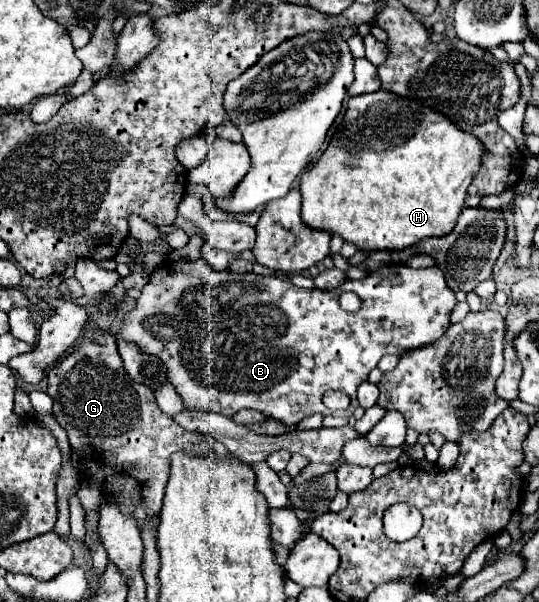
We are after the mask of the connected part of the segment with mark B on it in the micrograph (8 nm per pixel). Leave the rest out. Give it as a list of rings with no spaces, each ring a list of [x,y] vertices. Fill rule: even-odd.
[[[199,258],[195,262],[187,262],[187,260],[179,260],[179,262],[173,262],[173,264],[165,264],[169,268],[157,268],[151,276],[149,276],[149,282],[143,286],[143,292],[141,292],[141,298],[137,300],[135,308],[125,316],[123,324],[121,324],[121,330],[115,334],[115,338],[127,338],[129,342],[135,342],[141,346],[141,350],[145,350],[147,354],[153,354],[157,358],[163,360],[163,364],[167,366],[167,378],[169,382],[175,386],[177,394],[183,398],[183,404],[187,408],[195,408],[195,410],[209,410],[209,412],[217,412],[217,414],[223,414],[223,416],[231,416],[235,412],[239,412],[241,408],[251,408],[251,410],[257,410],[257,412],[263,412],[267,416],[273,416],[273,418],[279,418],[281,422],[285,422],[289,428],[299,424],[303,418],[311,416],[311,414],[323,414],[323,416],[343,416],[343,418],[349,418],[353,416],[355,408],[359,406],[357,402],[357,386],[361,382],[367,380],[369,372],[377,366],[377,362],[385,356],[385,354],[405,354],[409,350],[415,350],[415,348],[421,348],[421,346],[427,346],[427,344],[433,344],[437,342],[449,328],[449,318],[451,318],[451,312],[453,308],[457,306],[457,298],[455,298],[455,292],[447,286],[445,282],[445,276],[443,272],[437,268],[437,266],[431,266],[431,268],[409,268],[405,264],[395,264],[395,266],[383,266],[383,268],[377,268],[373,272],[369,272],[363,280],[345,280],[341,286],[337,286],[335,290],[319,290],[319,288],[299,288],[295,286],[291,280],[287,278],[277,278],[277,276],[259,276],[255,272],[247,272],[247,274],[233,274],[229,270],[213,270],[205,258]],[[343,292],[355,292],[359,298],[361,298],[361,308],[357,312],[345,312],[341,306],[339,306],[339,296]],[[327,390],[343,390],[345,394],[349,394],[351,398],[351,404],[347,410],[329,410],[325,408],[323,404],[323,394]]]

